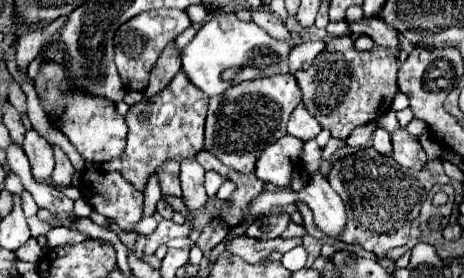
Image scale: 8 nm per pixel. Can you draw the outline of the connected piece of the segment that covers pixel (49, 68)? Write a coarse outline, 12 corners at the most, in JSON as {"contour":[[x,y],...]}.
{"contour":[[63,67],[33,81],[45,111],[89,163],[125,149],[127,125],[107,99],[59,93]]}

